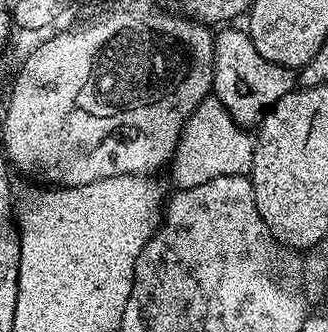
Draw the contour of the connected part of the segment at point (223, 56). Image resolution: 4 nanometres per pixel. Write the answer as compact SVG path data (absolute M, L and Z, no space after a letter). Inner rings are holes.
M223 28L220 34L214 35L215 47L213 48L213 80L211 88L214 97L219 99L219 103L229 112L229 116L233 116L233 120L241 127L251 128L258 123L259 119L267 113L268 108L273 104L277 104L277 100L281 100L281 96L291 93L297 86L297 74L290 66L282 66L281 64L273 64L269 60L265 60L265 56L261 56L261 52L257 52L257 48L253 48L251 37L247 35L246 29L231 30L235 28Z

